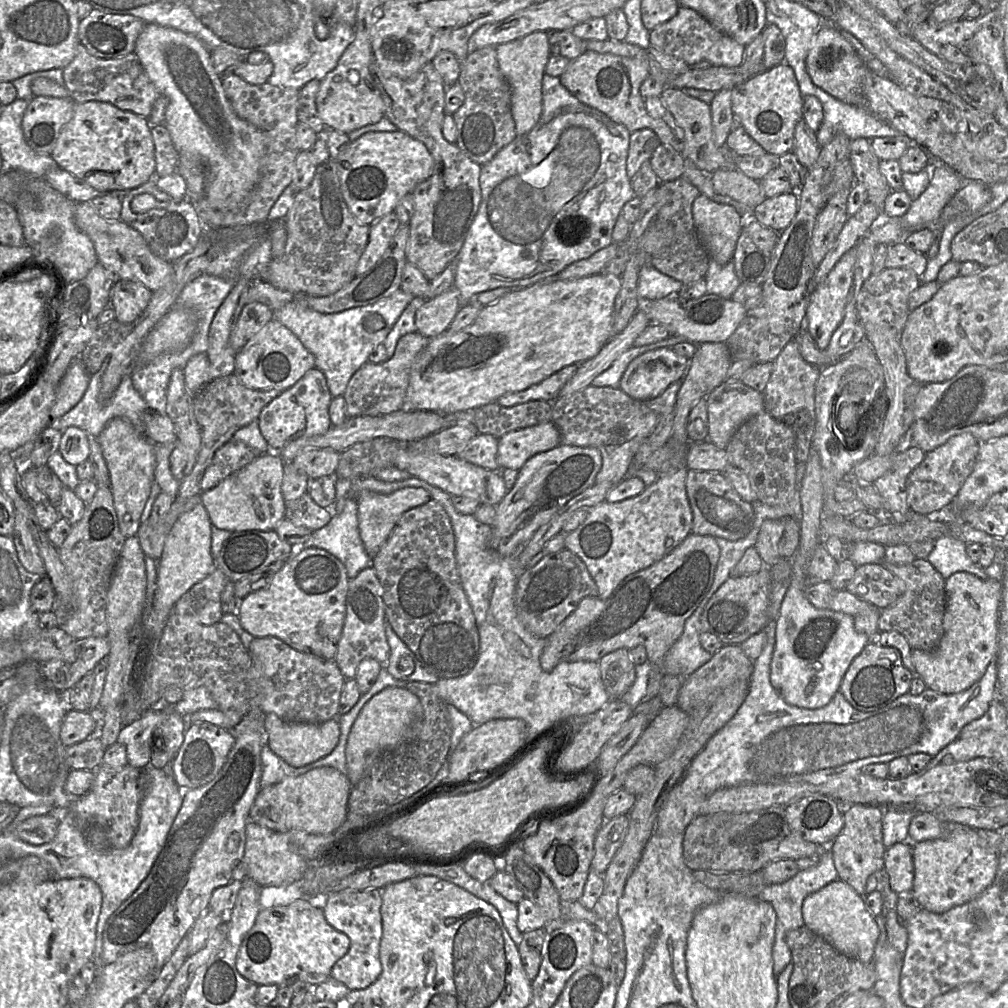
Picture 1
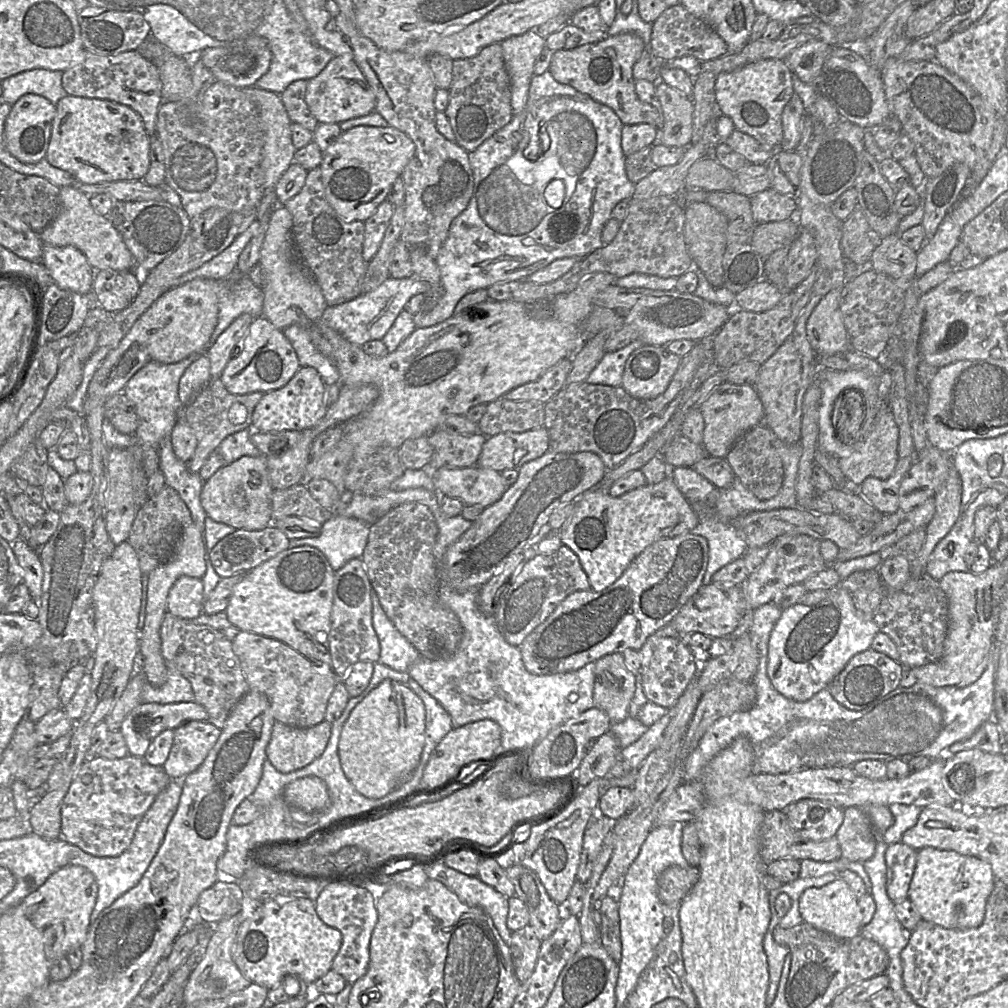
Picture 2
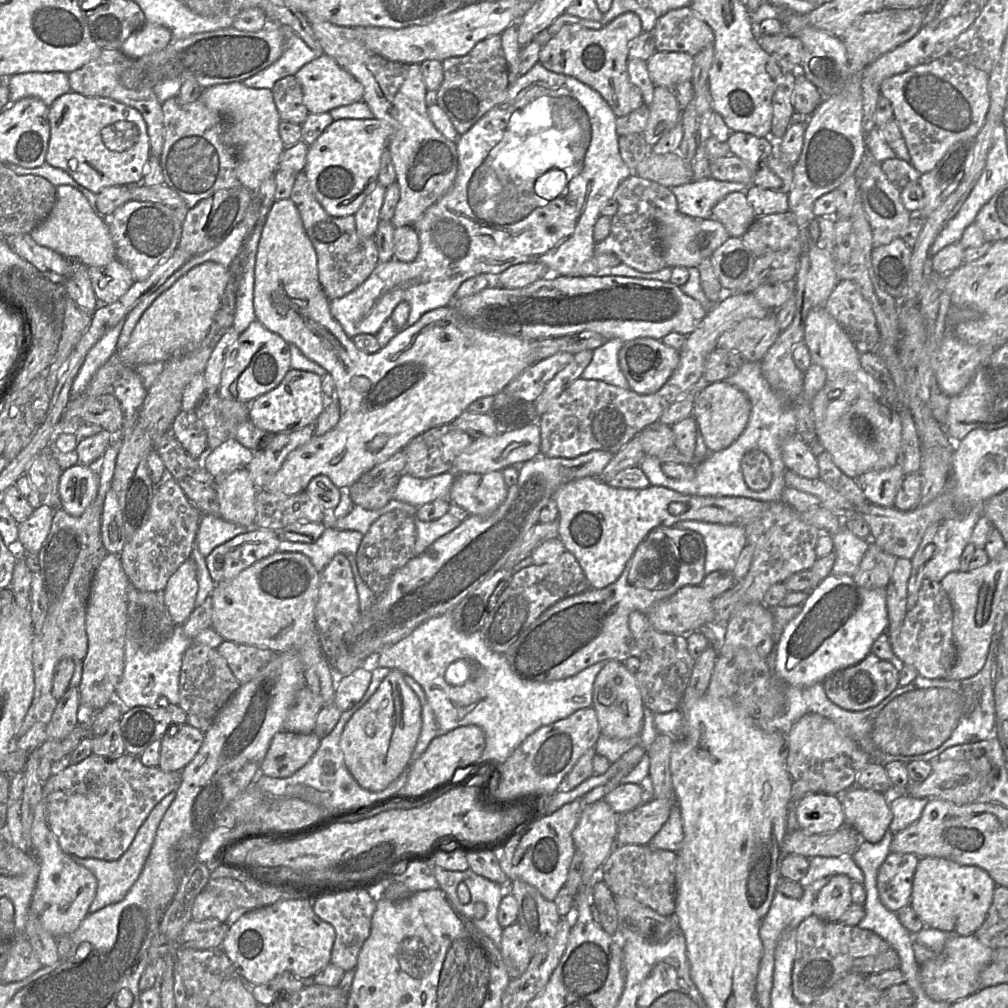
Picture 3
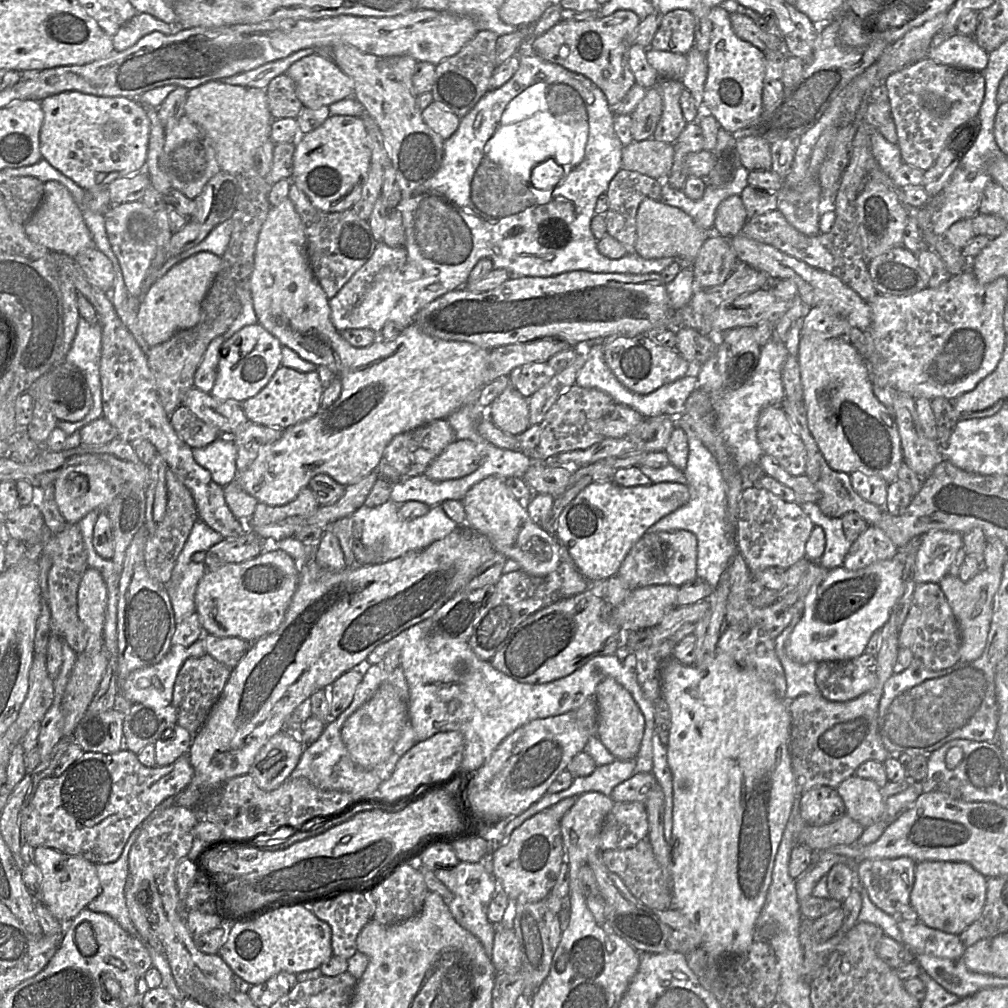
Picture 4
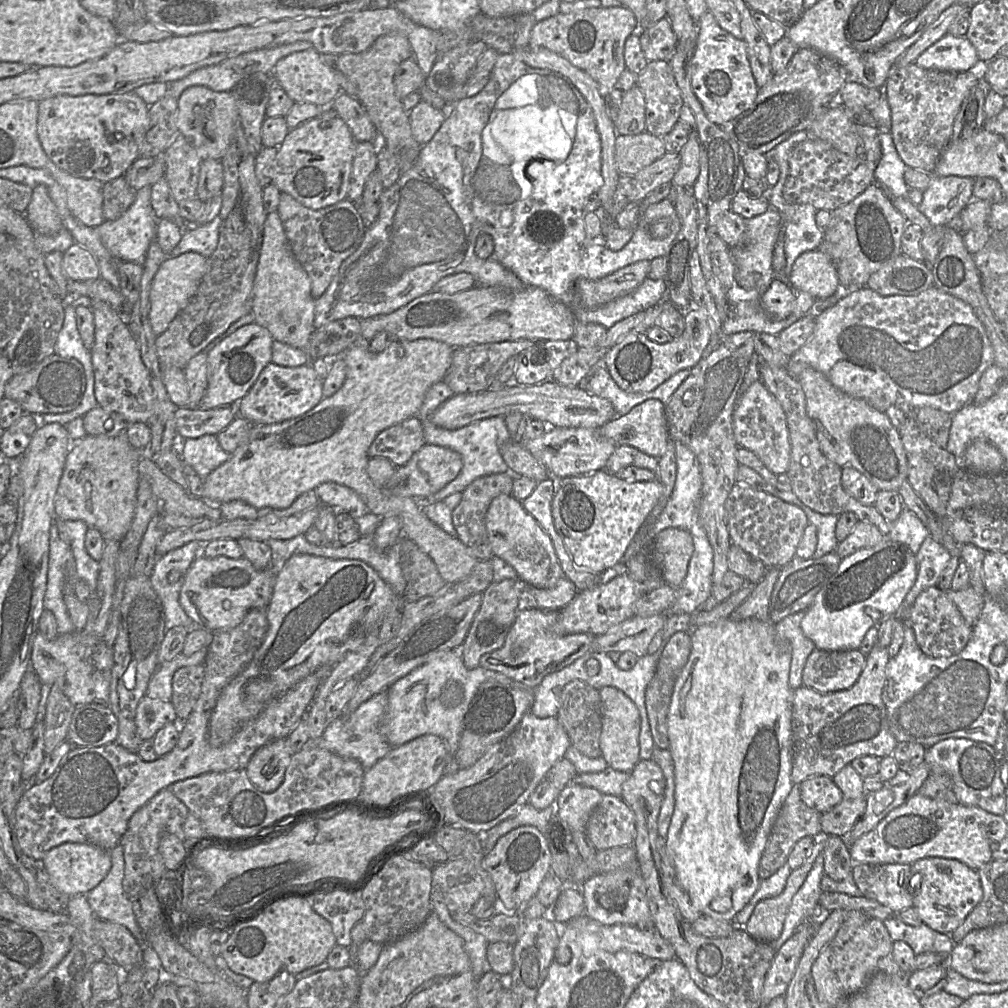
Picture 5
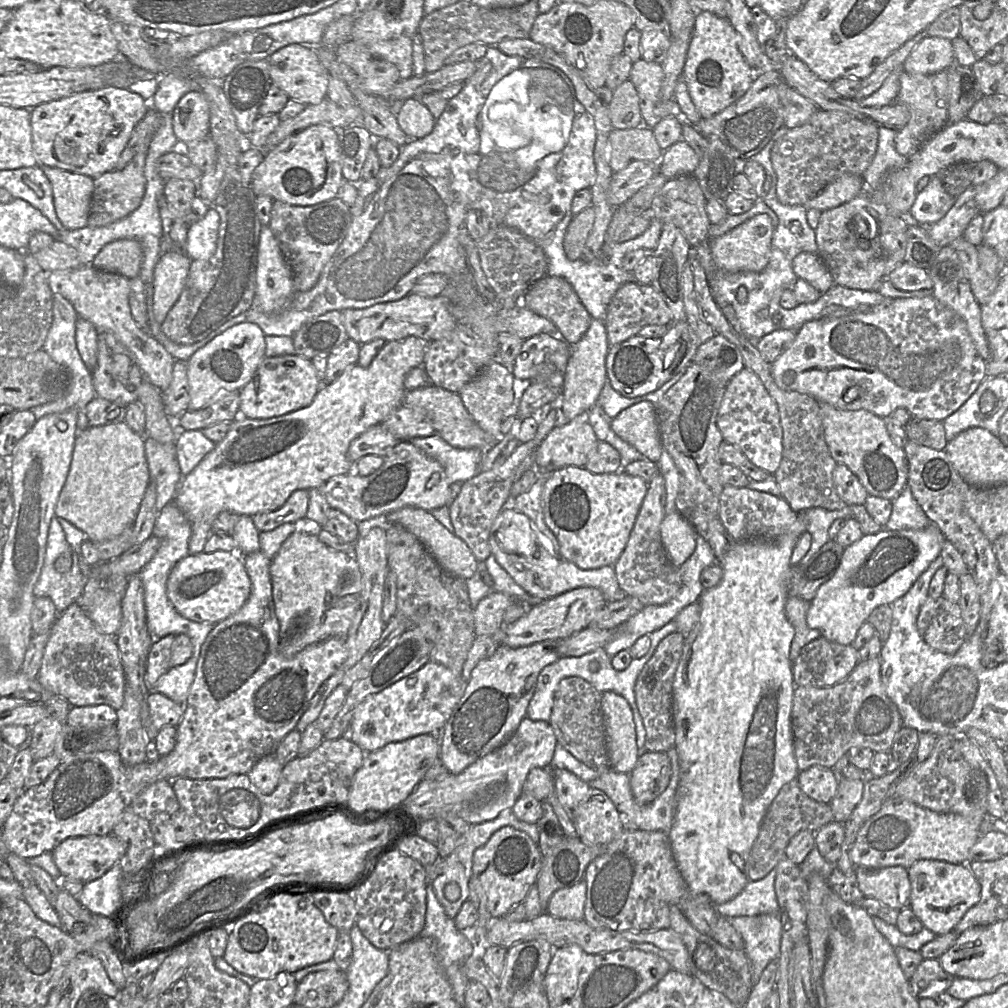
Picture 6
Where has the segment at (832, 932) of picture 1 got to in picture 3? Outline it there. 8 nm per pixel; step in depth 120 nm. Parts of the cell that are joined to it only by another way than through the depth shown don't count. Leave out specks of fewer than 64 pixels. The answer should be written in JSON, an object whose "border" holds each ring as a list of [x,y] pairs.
{"border":[[[844,874],[831,876],[830,881],[822,887],[815,899],[813,914],[828,922],[838,922],[853,903],[851,900],[852,882]]]}

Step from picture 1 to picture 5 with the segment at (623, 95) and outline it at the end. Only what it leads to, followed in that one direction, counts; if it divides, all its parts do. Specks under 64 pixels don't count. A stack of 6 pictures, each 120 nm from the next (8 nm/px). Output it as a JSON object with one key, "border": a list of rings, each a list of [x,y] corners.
{"border":[[[597,7],[567,14],[558,13],[553,17],[537,22],[531,32],[529,48],[546,48],[567,59],[571,64],[586,72],[596,83],[600,94],[607,98],[626,68],[624,45],[627,38],[638,30],[635,15],[626,7]]]}

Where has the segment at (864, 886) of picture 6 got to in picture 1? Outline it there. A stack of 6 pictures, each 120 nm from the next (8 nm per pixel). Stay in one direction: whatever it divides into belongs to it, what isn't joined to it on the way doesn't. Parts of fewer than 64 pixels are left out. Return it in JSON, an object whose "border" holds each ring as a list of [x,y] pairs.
{"border":[[[901,842],[887,848],[884,857],[884,870],[893,892],[902,895],[911,891],[914,881],[912,844]]]}

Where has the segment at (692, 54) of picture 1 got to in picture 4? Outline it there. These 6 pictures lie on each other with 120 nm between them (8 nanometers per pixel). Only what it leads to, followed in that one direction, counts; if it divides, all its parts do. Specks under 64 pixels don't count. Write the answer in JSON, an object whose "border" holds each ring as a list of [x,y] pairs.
{"border":[[[684,9],[671,10],[661,20],[650,48],[686,54],[695,45],[695,15]]]}

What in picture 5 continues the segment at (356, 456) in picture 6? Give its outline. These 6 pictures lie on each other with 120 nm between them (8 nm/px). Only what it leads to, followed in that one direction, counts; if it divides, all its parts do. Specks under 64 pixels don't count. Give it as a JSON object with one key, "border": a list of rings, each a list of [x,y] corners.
{"border":[[[414,416],[381,431],[370,445],[368,456],[386,458],[397,468],[425,444],[423,421]]]}

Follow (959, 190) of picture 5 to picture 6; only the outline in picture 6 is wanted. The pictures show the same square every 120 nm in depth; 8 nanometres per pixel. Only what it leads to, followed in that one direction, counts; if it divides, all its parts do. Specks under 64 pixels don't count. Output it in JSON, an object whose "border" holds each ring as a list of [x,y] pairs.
{"border":[[[932,176],[929,184],[916,196],[910,213],[917,225],[929,225],[942,219],[955,203],[938,176]]]}

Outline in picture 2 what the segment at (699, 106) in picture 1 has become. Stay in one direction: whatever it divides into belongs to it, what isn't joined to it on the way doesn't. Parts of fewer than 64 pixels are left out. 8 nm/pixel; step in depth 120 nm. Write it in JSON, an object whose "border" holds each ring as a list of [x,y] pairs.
{"border":[[[664,81],[656,83],[656,95],[661,104],[663,123],[654,143],[687,148],[692,144],[692,96],[684,95]]]}

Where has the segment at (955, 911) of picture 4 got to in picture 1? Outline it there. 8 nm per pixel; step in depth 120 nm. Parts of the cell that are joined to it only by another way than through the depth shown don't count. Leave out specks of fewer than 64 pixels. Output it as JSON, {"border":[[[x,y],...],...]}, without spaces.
{"border":[[[955,822],[945,823],[941,837],[913,844],[912,892],[922,909],[946,912],[979,896],[995,879],[998,852],[979,845],[977,829]]]}

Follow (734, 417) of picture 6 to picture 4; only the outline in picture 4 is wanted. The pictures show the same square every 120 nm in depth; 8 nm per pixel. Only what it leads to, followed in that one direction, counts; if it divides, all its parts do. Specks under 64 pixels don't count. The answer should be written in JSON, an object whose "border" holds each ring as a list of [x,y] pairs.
{"border":[[[769,405],[761,410],[757,421],[757,438],[764,454],[775,459],[789,474],[805,474],[805,446],[793,431],[781,406]]]}

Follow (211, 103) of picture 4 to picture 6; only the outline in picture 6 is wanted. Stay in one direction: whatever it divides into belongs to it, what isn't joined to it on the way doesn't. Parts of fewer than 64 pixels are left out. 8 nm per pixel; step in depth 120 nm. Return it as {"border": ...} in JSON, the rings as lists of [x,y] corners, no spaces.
{"border":[[[189,91],[172,111],[173,130],[180,149],[210,134],[210,111],[208,101],[201,91]]]}

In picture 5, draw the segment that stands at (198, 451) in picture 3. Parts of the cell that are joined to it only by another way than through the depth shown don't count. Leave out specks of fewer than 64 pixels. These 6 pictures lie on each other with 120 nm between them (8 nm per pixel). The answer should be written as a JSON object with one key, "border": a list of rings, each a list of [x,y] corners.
{"border":[[[240,401],[213,409],[177,407],[177,433],[185,439],[199,438],[206,434],[217,435],[237,417],[237,412],[240,415],[239,411]]]}

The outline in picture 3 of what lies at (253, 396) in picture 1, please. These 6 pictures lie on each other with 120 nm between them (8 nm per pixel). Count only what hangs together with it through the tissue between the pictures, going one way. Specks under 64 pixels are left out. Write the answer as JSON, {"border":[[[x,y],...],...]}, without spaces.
{"border":[[[217,390],[207,391],[194,411],[206,429],[208,450],[234,438],[238,425],[249,419],[249,403],[226,399]]]}

